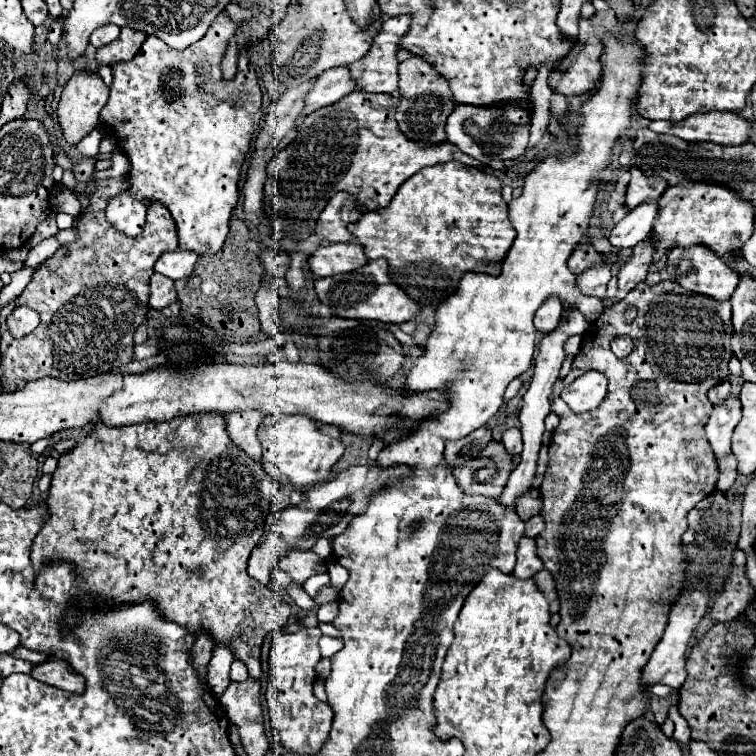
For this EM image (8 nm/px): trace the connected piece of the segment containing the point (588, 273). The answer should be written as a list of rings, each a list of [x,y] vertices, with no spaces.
[[[605,258],[605,262],[601,266],[593,266],[589,270],[585,270],[581,276],[577,276],[577,286],[581,288],[583,294],[587,296],[597,296],[603,298],[605,296],[605,288],[607,282],[611,280],[611,258]]]

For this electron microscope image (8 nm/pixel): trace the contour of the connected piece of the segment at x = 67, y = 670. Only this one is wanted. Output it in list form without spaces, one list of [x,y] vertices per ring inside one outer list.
[[[49,658],[43,664],[33,666],[31,676],[39,682],[57,686],[65,692],[83,692],[85,688],[85,680],[81,674],[77,674],[69,662],[65,660],[57,660],[57,658]]]

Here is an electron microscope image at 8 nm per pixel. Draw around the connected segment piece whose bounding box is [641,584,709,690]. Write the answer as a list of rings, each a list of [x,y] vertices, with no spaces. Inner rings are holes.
[[[703,584],[693,586],[691,594],[681,596],[677,600],[677,604],[673,606],[673,610],[669,612],[669,624],[665,628],[665,634],[659,640],[659,644],[655,646],[655,650],[653,650],[647,666],[641,672],[641,682],[647,688],[651,688],[653,684],[659,684],[659,682],[663,682],[663,684],[667,684],[667,686],[671,686],[675,690],[681,688],[681,684],[687,678],[687,672],[685,672],[685,648],[687,648],[687,642],[691,638],[693,628],[699,624],[699,618],[705,614],[707,604],[709,604],[709,600],[707,600],[707,588]]]

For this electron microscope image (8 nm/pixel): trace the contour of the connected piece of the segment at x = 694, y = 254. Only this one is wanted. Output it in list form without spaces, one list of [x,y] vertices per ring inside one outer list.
[[[691,246],[691,248],[673,248],[667,252],[665,256],[665,278],[673,280],[677,284],[681,284],[685,290],[689,292],[699,292],[705,296],[711,296],[715,300],[725,300],[729,298],[737,284],[739,284],[739,276],[737,272],[733,272],[721,258],[717,258],[717,254],[713,254],[713,250],[709,250],[707,246]]]

